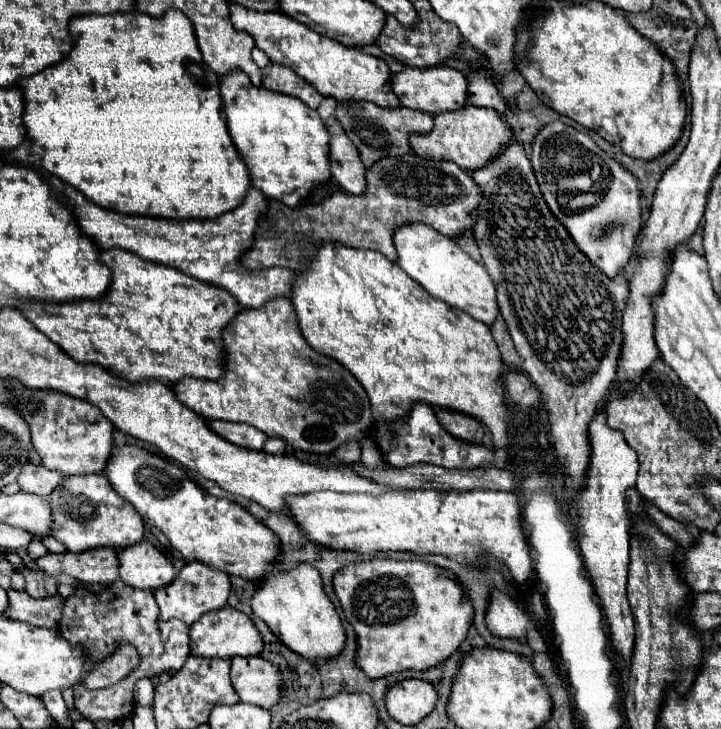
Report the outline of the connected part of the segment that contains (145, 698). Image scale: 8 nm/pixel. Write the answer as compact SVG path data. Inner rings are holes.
M140 679L136 683L134 689L134 697L136 697L136 705L152 705L154 703L154 685L150 679Z

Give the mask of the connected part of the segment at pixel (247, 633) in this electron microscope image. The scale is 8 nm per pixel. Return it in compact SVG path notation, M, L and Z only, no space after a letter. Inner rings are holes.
M230 605L216 609L216 611L208 611L196 623L190 625L192 655L220 657L220 659L232 659L236 655L252 657L252 655L260 655L262 647L264 647L262 635L258 631L258 627L252 623L252 619L246 613L242 613Z

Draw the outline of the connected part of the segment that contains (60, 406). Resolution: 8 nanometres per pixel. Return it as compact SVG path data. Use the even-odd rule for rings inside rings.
M10 381L16 387L16 393L30 393L40 395L44 399L44 407L36 413L28 413L24 409L14 407L26 417L26 423L32 431L32 445L40 453L42 463L48 469L58 469L64 475L88 475L88 473L102 473L108 465L108 459L114 449L114 425L110 419L106 419L100 409L96 409L92 403L86 403L82 399L72 399L68 395L60 395L56 391L52 393L40 393L40 391L28 391L26 387L20 387L20 383Z

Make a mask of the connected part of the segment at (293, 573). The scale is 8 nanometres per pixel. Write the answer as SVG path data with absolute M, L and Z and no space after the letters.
M298 563L296 569L268 571L266 579L258 587L252 599L254 613L268 623L272 633L294 653L304 659L318 663L328 661L344 649L346 631L342 627L340 615L334 609L334 603L322 589L320 573L310 563Z

